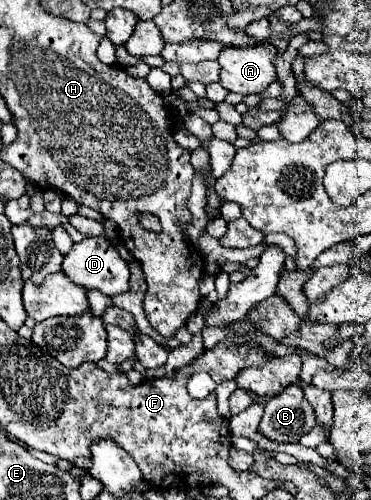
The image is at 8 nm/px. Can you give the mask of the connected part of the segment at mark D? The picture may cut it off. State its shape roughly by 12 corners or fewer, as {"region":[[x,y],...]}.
{"region":[[85,237],[63,273],[109,297],[129,291],[129,267],[103,237]]}

